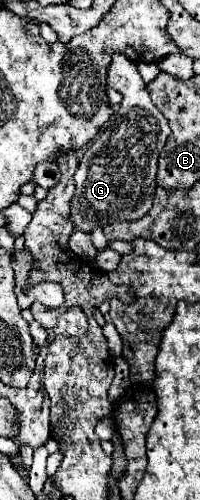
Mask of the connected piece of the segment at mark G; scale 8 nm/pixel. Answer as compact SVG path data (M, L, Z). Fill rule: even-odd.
M114 52L108 68L108 84L116 88L120 94L124 94L122 108L118 114L112 116L112 120L100 130L98 138L88 146L84 152L78 170L74 174L76 182L76 192L74 198L70 200L70 220L76 230L92 234L94 228L102 228L112 222L124 222L124 220L140 220L142 216L148 214L152 208L154 192L156 192L156 170L158 170L158 156L170 136L170 126L162 112L154 106L146 92L146 82L136 70L136 64L128 60L124 54Z

